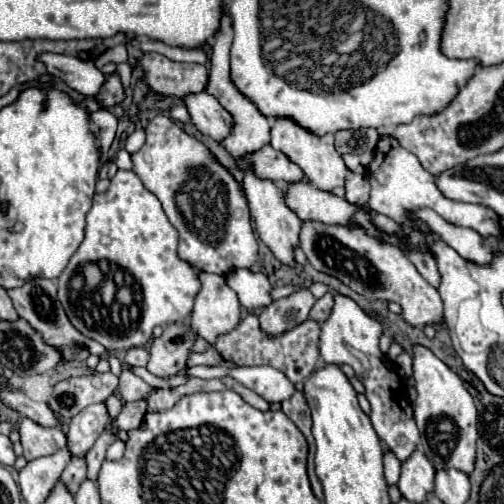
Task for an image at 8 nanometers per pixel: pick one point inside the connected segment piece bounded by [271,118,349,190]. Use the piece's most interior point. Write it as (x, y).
(322, 164)

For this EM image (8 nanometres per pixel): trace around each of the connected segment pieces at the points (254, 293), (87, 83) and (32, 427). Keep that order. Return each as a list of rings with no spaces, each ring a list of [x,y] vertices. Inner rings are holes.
[[[235,270],[229,272],[225,278],[227,284],[237,292],[239,302],[247,310],[257,310],[271,304],[271,296],[269,296],[271,284],[265,274],[251,272],[251,270]]]
[[[53,52],[39,54],[39,60],[51,76],[61,78],[69,88],[81,92],[83,96],[95,96],[105,82],[103,72],[91,60],[79,60],[75,56]]]
[[[23,418],[19,422],[19,434],[23,444],[23,456],[27,460],[51,456],[67,444],[67,438],[61,432],[61,428],[45,428],[29,418]]]

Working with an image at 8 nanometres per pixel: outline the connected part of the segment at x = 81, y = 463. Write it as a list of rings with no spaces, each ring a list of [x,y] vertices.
[[[73,456],[69,460],[69,464],[65,466],[63,474],[61,474],[61,480],[67,484],[69,492],[77,492],[79,484],[87,478],[87,462],[85,462],[85,456]]]

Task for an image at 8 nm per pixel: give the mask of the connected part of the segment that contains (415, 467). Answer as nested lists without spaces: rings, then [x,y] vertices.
[[[421,450],[411,452],[411,456],[401,462],[399,490],[411,502],[425,502],[427,494],[433,490],[435,468]]]

